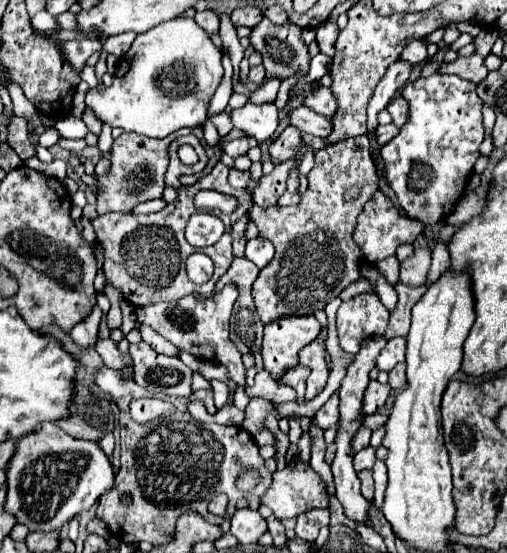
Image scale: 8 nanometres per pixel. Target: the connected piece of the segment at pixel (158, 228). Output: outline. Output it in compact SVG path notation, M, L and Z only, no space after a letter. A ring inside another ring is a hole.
M193 135L182 136L172 141L170 147L168 147L168 153L170 153L170 165L168 165L168 171L164 175L164 181L168 187L174 187L178 191L178 199L174 203L168 203L162 211L158 213L152 213L152 215L124 215L124 213L106 213L106 215L98 215L92 225L94 225L94 231L96 231L96 237L98 241L104 245L104 251L106 251L106 259L104 259L104 275L108 279L110 285L114 285L116 289L120 289L126 297L128 303L132 303L134 307L146 307L146 305L156 305L156 303L162 303L162 301L176 301L176 299L182 299L190 293L204 293L204 295L210 295L216 281L226 273L226 267L230 267L230 261L232 261L232 237L228 233L230 225L234 221L238 221L240 217L244 217L248 213L248 209L254 207L254 199L252 195L248 193L248 189L236 189L228 183L228 173L230 173L230 167L226 167L222 161L218 161L214 165L214 169L210 171L210 175L202 177L198 183L194 183L192 187L178 187L179 178L182 175L190 175L201 172L207 162L208 156L206 155L204 146L200 143L199 139ZM182 145L192 145L199 155L199 160L192 166L186 166L180 157L178 157L178 147ZM200 189L214 189L214 191L220 191L220 193L228 193L228 195L236 195L240 205L236 209L236 213L232 215L218 215L226 227L226 233L222 235L222 239L212 245L212 247L204 247L204 253L208 257L212 257L214 261L214 275L208 283L204 285L194 285L192 281L188 281L188 275L186 275L186 267L184 267L184 261L186 261L186 255L190 253L196 253L200 249L192 247L186 237L184 237L184 229L186 229L186 223L188 219L198 211L192 203L194 199L194 193L200 191Z

